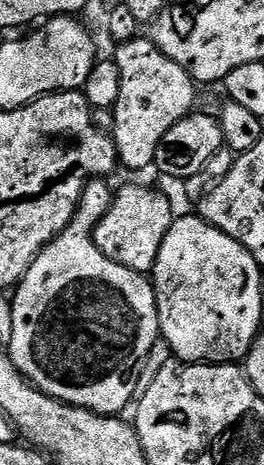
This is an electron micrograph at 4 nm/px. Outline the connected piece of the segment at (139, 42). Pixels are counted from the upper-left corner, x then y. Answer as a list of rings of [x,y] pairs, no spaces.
[[[138,36],[129,42],[119,43],[115,49],[114,60],[118,64],[118,73],[122,75],[122,88],[118,91],[114,107],[116,127],[111,127],[110,133],[116,144],[119,165],[144,170],[155,163],[162,136],[166,136],[178,120],[197,109],[198,86],[186,68],[182,68],[182,64],[174,64],[170,56],[153,44],[151,37]]]

